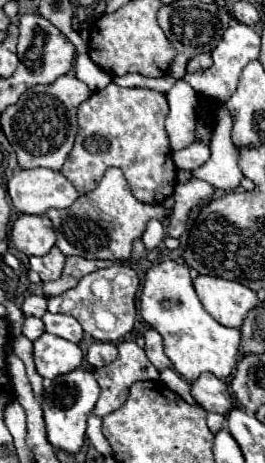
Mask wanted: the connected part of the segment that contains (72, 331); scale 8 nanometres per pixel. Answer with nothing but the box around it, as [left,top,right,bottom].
[43,311,83,343]

